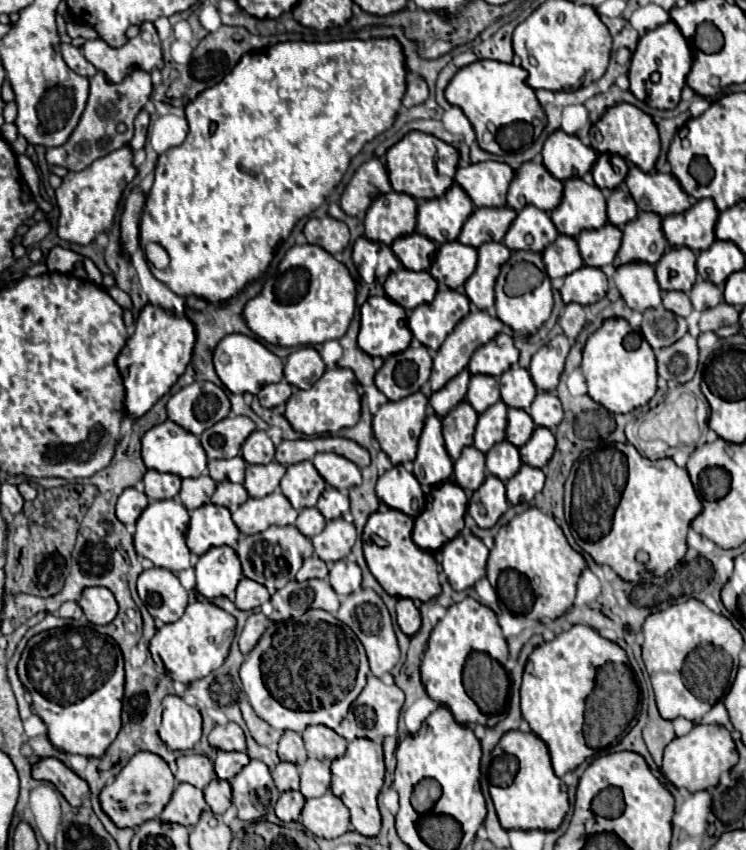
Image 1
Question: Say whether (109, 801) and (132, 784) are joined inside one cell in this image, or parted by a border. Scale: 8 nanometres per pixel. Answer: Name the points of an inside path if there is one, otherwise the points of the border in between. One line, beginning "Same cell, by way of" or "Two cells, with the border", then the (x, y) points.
Same cell, by way of (105, 795)

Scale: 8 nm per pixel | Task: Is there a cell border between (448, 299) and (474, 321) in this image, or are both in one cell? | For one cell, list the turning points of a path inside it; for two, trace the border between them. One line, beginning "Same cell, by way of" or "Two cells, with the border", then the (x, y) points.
Two cells, with the border (433, 353), (441, 347), (445, 338), (455, 329), (461, 318), (464, 318), (473, 310)

